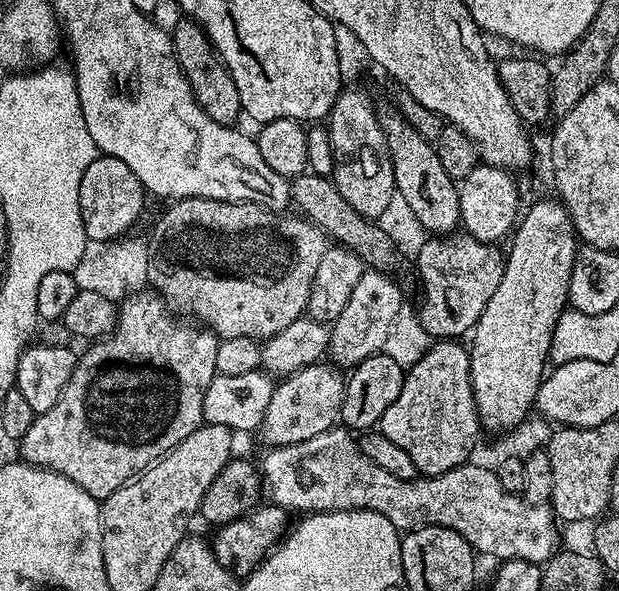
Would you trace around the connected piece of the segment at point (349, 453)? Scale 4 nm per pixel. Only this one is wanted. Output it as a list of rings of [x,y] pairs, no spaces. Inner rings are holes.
[[[335,426],[308,442],[296,442],[288,446],[269,449],[260,463],[260,475],[273,503],[297,514],[316,512],[375,512],[399,530],[423,528],[425,524],[439,524],[448,530],[456,530],[460,538],[470,543],[475,553],[495,556],[495,561],[523,560],[544,565],[559,551],[558,527],[554,509],[549,503],[530,504],[521,495],[506,492],[500,486],[497,471],[493,467],[481,468],[475,462],[467,462],[439,476],[419,475],[413,480],[401,480],[396,474],[388,474],[376,462],[362,453],[359,441],[353,440],[345,427]]]

